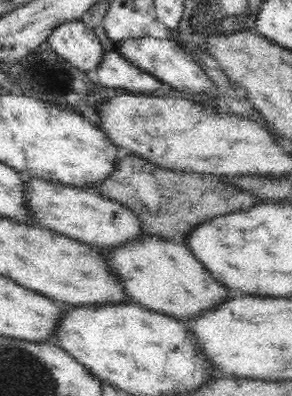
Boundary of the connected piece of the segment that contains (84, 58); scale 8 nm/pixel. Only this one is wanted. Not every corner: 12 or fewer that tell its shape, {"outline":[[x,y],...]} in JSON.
{"outline":[[82,20],[58,26],[47,39],[78,73],[92,77],[106,50]]}

